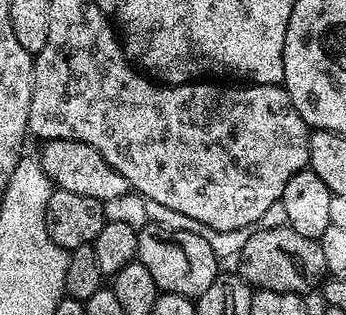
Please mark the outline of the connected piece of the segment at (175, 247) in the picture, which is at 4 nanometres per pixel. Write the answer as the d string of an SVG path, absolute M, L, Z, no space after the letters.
M147 225L139 229L135 256L153 275L160 293L176 293L197 299L220 276L216 246L207 242L202 232L191 229L170 229L167 225Z

